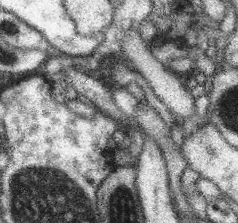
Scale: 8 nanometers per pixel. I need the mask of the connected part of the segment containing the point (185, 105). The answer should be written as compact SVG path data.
M132 29L128 38L122 42L121 54L126 56L135 65L135 71L139 72L151 85L155 95L176 115L179 123L188 121L196 116L195 98L185 86L185 82L178 73L171 71L163 62L159 62L153 54L146 41L141 38L140 30Z

